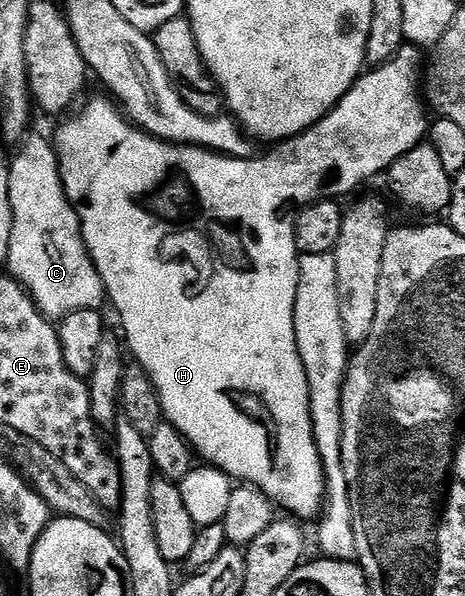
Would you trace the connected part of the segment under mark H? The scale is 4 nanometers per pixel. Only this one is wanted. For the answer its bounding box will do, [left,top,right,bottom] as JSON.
[56,42,428,522]

